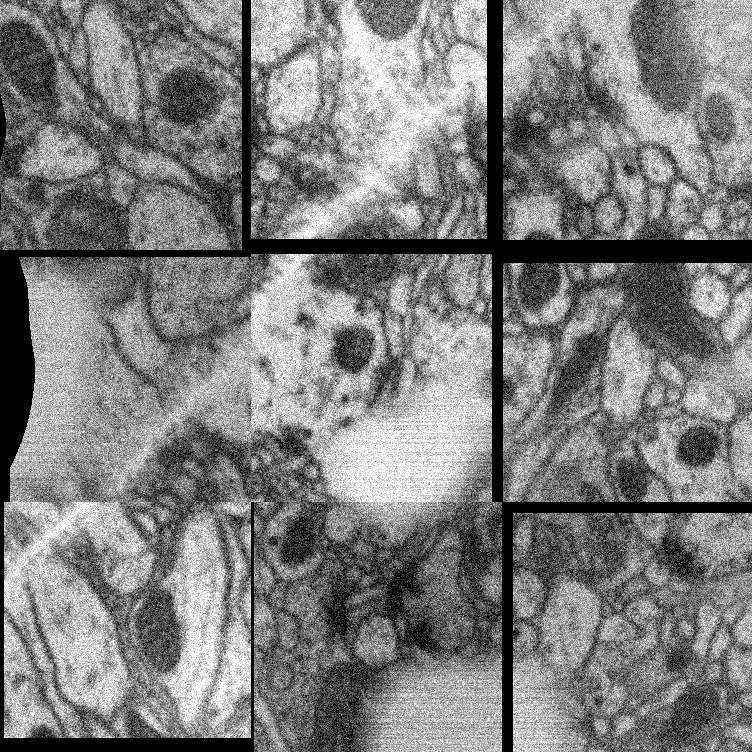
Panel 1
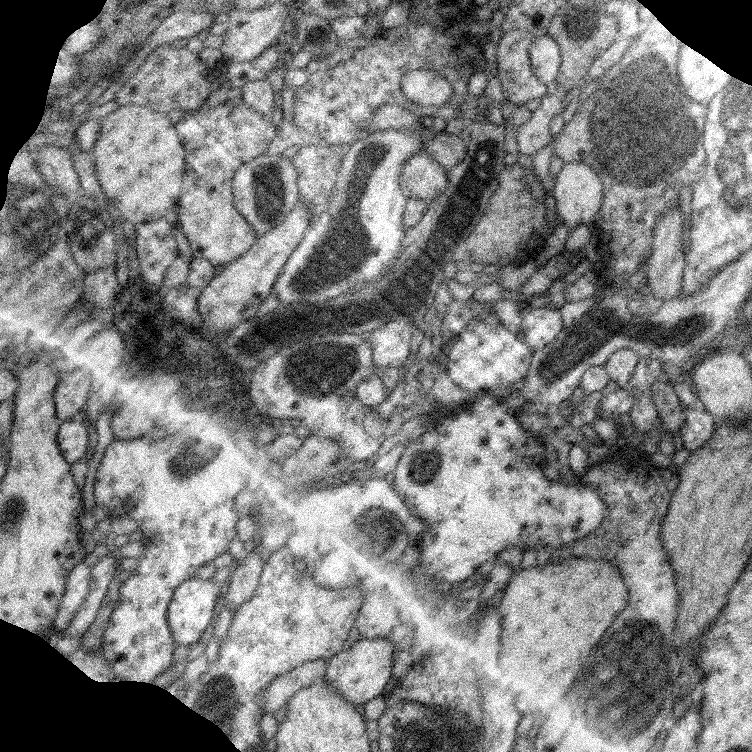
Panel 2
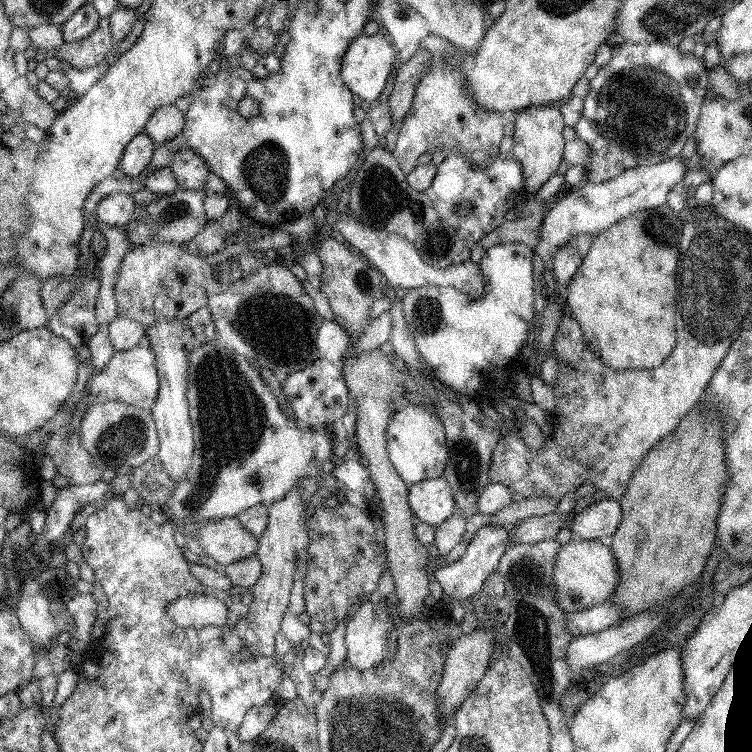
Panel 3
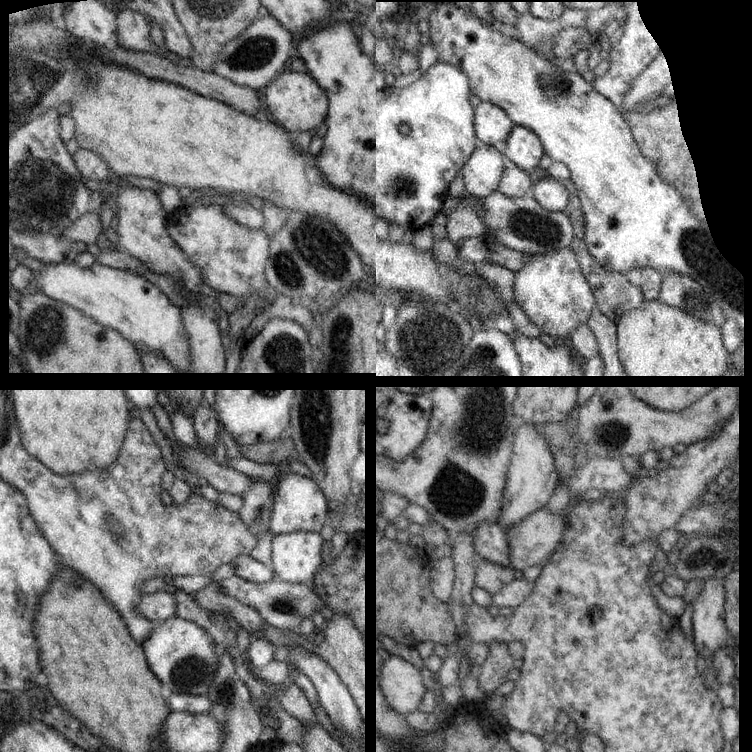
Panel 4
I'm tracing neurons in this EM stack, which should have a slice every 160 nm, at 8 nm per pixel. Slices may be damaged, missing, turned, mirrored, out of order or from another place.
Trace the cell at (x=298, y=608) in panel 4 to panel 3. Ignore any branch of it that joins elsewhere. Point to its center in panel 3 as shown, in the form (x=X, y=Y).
(x=515, y=513)

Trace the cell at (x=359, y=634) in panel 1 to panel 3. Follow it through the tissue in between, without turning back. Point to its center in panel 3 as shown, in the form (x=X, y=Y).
(x=367, y=639)

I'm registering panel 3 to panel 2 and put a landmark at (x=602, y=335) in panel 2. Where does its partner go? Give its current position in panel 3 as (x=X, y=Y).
(x=482, y=532)

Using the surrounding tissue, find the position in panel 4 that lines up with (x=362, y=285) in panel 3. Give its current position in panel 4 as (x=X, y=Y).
(x=346, y=311)

